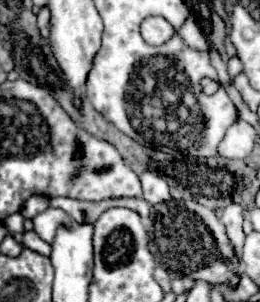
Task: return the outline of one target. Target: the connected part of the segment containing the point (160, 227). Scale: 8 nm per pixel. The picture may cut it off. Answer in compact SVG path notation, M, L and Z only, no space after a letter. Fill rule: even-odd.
M186 200L156 204L148 218L148 236L150 250L156 256L156 262L166 268L172 278L188 276L192 280L200 278L212 284L238 282L236 272L240 260L232 258L232 246L228 246L224 226L210 208Z

